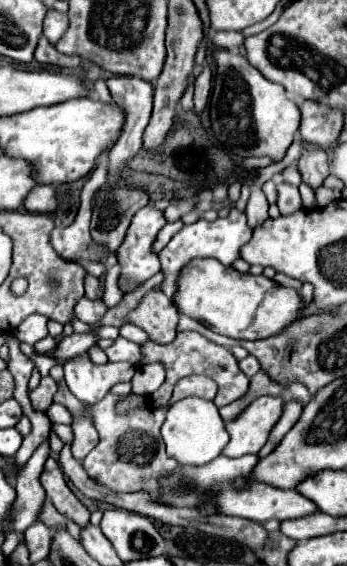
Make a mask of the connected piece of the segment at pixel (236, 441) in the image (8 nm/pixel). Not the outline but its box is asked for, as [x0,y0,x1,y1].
[224,396,286,458]

